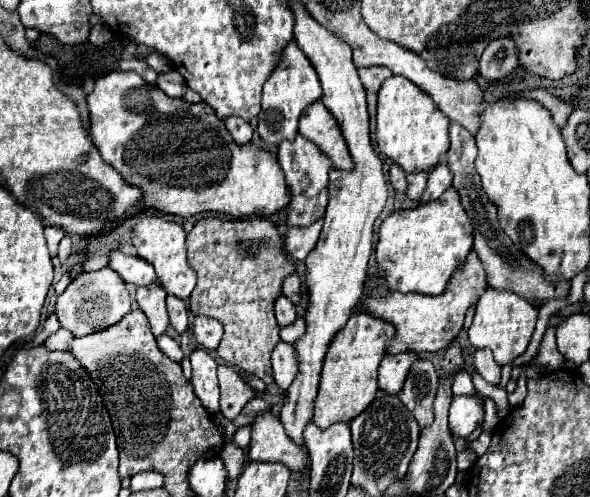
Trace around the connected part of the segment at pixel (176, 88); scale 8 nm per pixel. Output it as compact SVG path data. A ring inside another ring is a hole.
M170 70L170 72L166 72L166 74L160 74L156 86L158 86L164 94L168 94L168 96L184 96L184 92L186 92L186 88L188 88L186 82L184 82L184 78L182 78L176 70Z

